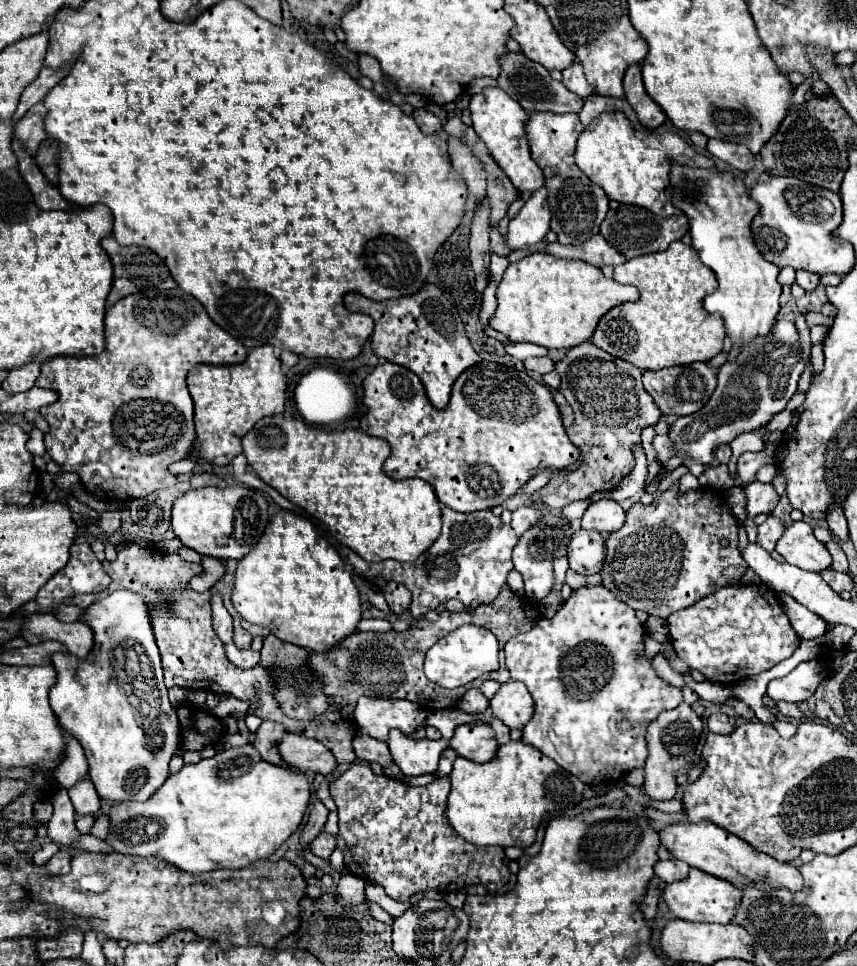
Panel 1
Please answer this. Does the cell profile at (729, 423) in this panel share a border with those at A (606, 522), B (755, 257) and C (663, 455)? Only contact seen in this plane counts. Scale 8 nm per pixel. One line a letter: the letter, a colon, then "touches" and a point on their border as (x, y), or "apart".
A: apart
B: touches (759, 335)
C: touches (672, 442)

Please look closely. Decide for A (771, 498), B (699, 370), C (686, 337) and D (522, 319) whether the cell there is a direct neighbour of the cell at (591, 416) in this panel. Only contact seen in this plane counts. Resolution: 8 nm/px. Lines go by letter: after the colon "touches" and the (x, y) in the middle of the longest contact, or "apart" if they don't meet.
A: apart
B: touches (650, 395)
C: touches (615, 356)
D: touches (579, 344)

